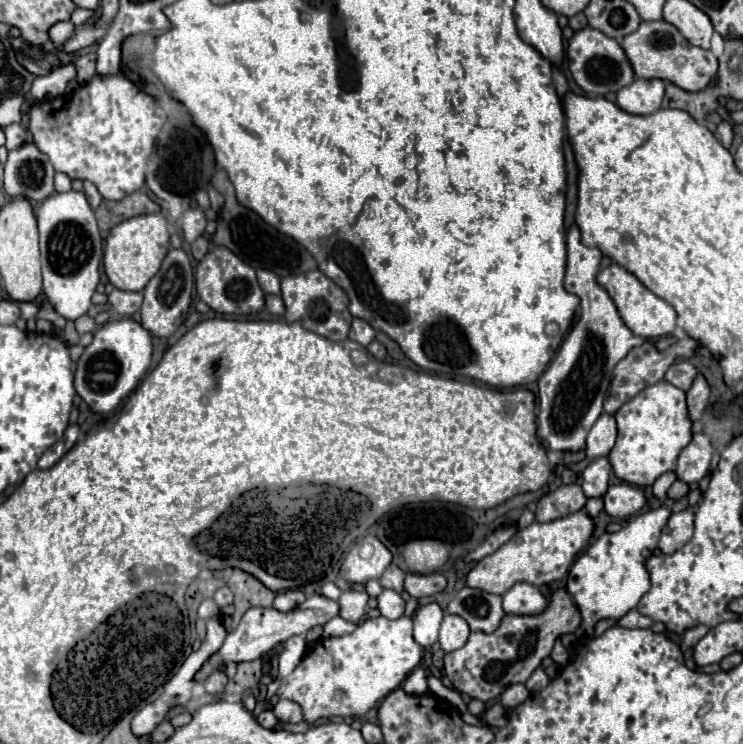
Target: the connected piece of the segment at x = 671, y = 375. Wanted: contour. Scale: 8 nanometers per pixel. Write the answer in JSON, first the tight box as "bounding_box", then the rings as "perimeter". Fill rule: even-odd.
{"bounding_box":[665,360,697,390],"perimeter":[[[681,360],[681,362],[673,364],[673,366],[667,370],[665,380],[671,382],[673,386],[681,388],[681,390],[689,390],[689,388],[691,388],[691,382],[693,382],[693,378],[695,378],[695,374],[697,374],[695,366],[693,366],[691,362],[687,362],[687,360]]]}

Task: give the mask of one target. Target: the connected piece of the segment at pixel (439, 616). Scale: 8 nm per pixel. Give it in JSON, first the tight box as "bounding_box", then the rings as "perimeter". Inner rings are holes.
{"bounding_box":[413,602,443,648],"perimeter":[[[437,602],[431,604],[423,604],[415,610],[413,614],[413,624],[415,624],[415,632],[413,638],[423,646],[429,648],[437,642],[437,634],[439,634],[439,624],[443,620],[443,610]]]}

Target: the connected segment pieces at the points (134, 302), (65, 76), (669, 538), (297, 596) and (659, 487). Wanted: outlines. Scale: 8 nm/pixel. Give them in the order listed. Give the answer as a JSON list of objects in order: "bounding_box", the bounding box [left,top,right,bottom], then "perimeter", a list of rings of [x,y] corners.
[{"bounding_box":[109,290,143,316],"perimeter":[[[113,290],[109,294],[109,304],[121,314],[121,316],[133,316],[141,304],[143,304],[143,294],[141,292],[125,292],[125,290]]]},{"bounding_box":[31,62,77,100],"perimeter":[[[67,62],[65,66],[55,68],[47,76],[35,78],[31,94],[35,100],[53,100],[57,96],[63,96],[69,82],[73,82],[75,78],[77,78],[77,68],[73,62]]]},{"bounding_box":[659,488,701,554],"perimeter":[[[697,488],[689,494],[689,506],[685,510],[669,516],[665,528],[661,530],[661,538],[659,538],[659,550],[663,554],[677,552],[693,536],[693,510],[695,510],[699,498],[701,498],[701,490]]]},{"bounding_box":[273,590,305,612],"perimeter":[[[287,590],[287,592],[279,592],[275,602],[273,602],[273,608],[281,610],[281,612],[287,612],[287,610],[293,610],[297,604],[301,604],[305,600],[305,594],[301,590]]]},{"bounding_box":[652,472,675,500],"perimeter":[[[667,472],[663,474],[652,485],[653,494],[661,500],[667,498],[667,491],[675,480],[675,472]]]}]

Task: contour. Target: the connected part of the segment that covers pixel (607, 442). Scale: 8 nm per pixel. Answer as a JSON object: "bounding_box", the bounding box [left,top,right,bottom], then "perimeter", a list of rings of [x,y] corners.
{"bounding_box":[585,412,617,458],"perimeter":[[[603,412],[587,436],[585,454],[589,458],[607,456],[609,450],[615,446],[615,438],[617,438],[617,422],[611,414]]]}

